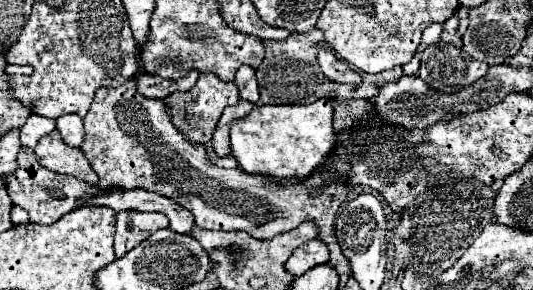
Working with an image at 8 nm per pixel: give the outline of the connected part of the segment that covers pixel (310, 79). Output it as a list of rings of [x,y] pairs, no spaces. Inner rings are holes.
[[[313,28],[305,34],[293,32],[291,38],[285,42],[275,40],[263,40],[265,46],[265,60],[257,68],[257,82],[261,90],[261,104],[313,104],[319,98],[373,98],[373,94],[379,94],[381,82],[397,82],[403,76],[401,68],[391,68],[387,72],[379,74],[367,74],[361,70],[355,70],[361,76],[361,84],[337,84],[323,76],[317,52],[327,48],[321,30]]]

